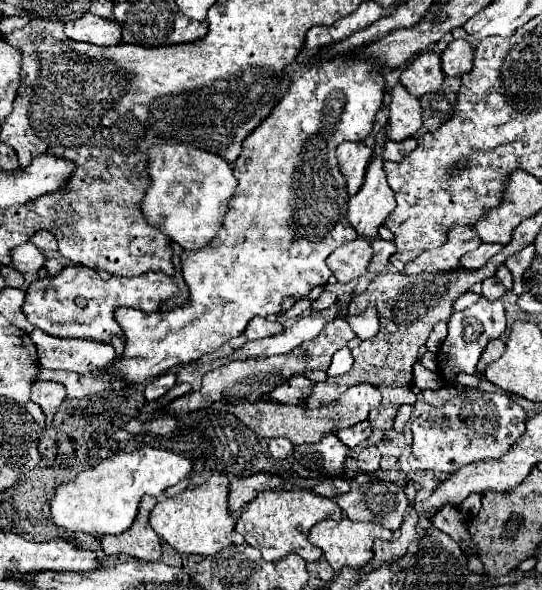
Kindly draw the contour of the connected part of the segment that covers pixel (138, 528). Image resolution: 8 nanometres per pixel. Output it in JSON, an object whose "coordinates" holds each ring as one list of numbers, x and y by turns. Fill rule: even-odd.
{"coordinates":[[144,496,140,502,140,508,138,508,138,516,126,532,122,532,118,536,102,536,104,554,124,552,132,558,146,560,146,562,158,560,162,554,160,536,152,530,150,522,148,522,148,514,156,502,158,500,154,496]]}

